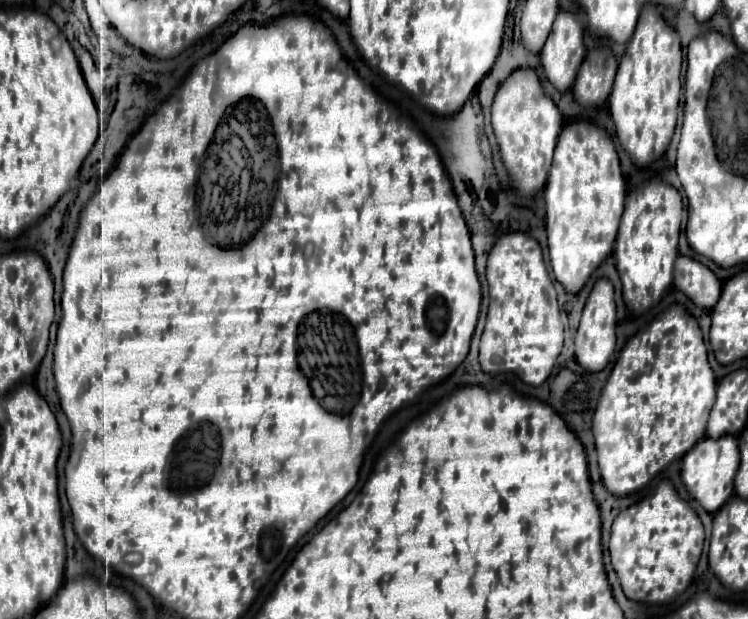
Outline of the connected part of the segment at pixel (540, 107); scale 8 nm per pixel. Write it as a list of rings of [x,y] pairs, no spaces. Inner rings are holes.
[[[516,68],[498,86],[492,106],[492,128],[500,146],[502,162],[512,178],[512,186],[522,196],[534,196],[544,186],[562,124],[564,118],[558,106],[544,94],[536,70]]]

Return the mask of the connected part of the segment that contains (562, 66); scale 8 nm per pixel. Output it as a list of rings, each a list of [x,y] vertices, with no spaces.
[[[560,10],[552,32],[540,52],[540,62],[548,80],[560,90],[566,92],[572,88],[578,66],[586,54],[584,48],[584,26],[576,14]]]

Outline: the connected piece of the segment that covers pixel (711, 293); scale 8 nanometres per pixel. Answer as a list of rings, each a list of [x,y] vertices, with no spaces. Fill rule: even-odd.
[[[688,256],[676,258],[674,286],[702,308],[714,308],[722,290],[722,284],[716,278],[716,274],[702,262]]]

